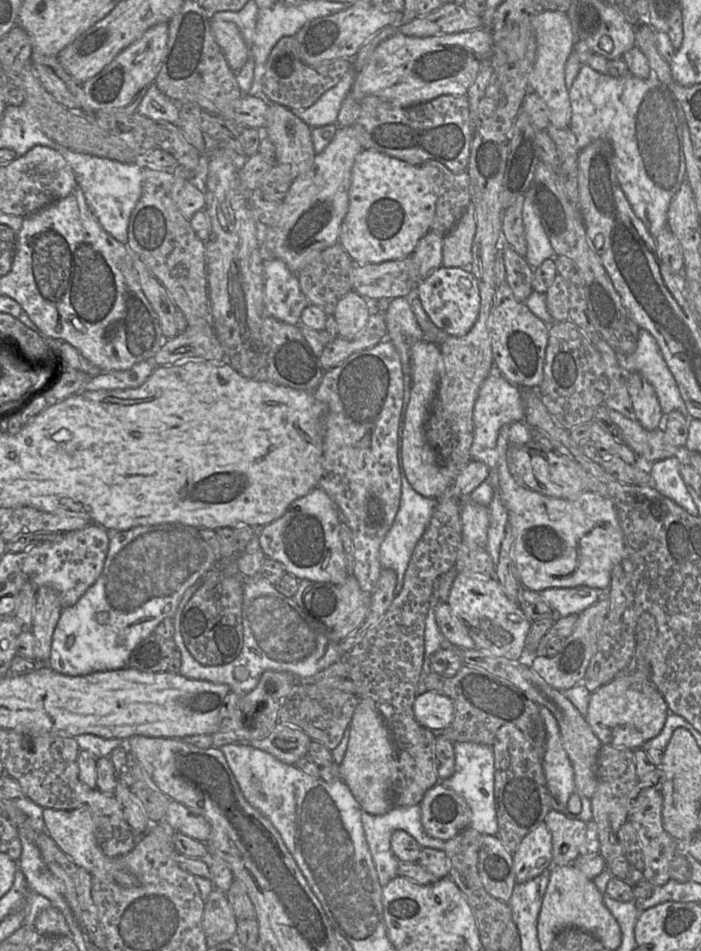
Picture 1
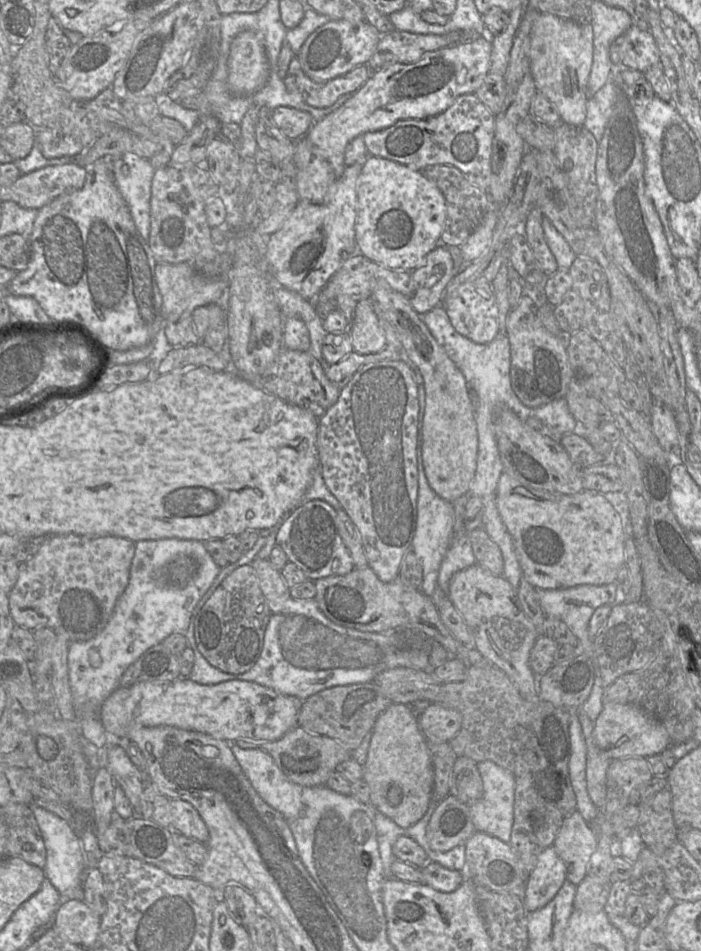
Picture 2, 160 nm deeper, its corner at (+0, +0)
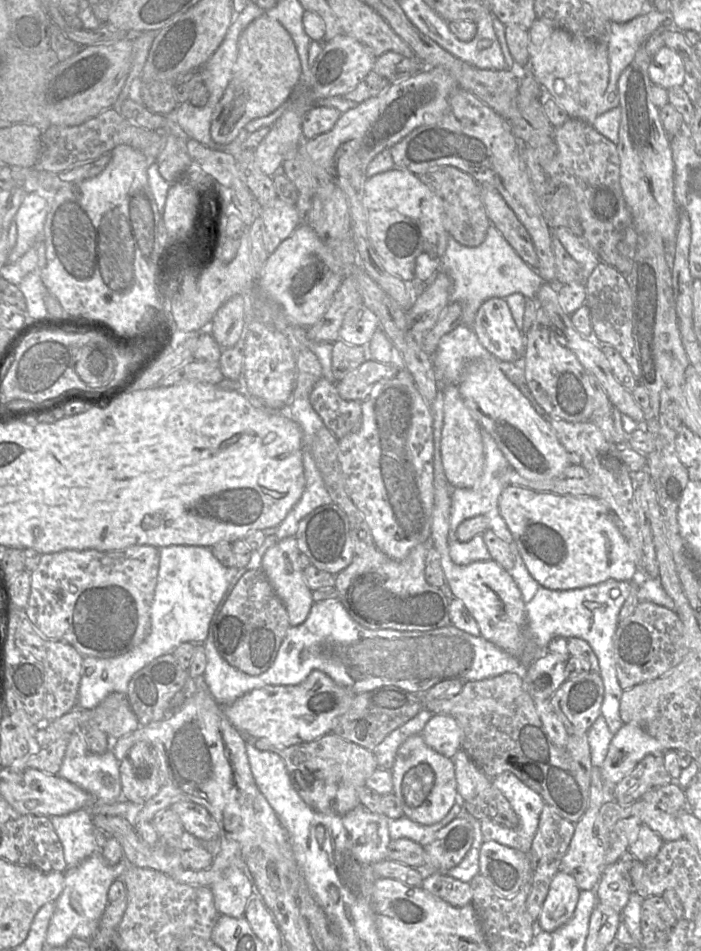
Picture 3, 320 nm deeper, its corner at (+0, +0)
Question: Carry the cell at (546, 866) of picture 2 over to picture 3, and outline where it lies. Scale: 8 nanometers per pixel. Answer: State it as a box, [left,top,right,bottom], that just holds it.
[537,871,580,932]

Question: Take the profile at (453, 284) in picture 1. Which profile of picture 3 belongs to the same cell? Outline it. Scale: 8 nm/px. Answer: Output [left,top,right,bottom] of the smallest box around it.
[470,299,525,362]

